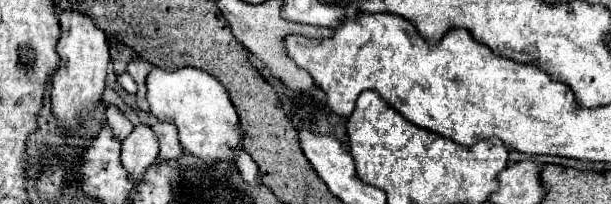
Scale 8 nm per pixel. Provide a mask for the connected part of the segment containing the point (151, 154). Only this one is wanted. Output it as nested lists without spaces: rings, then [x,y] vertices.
[[[145,124],[135,126],[135,130],[123,140],[121,164],[127,170],[129,182],[133,182],[133,186],[139,186],[147,168],[157,160],[157,152],[157,138]]]

